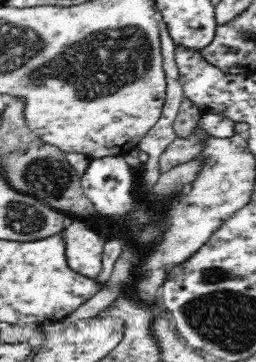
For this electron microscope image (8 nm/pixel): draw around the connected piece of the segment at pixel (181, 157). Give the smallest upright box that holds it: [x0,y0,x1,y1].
[158,123,209,174]

